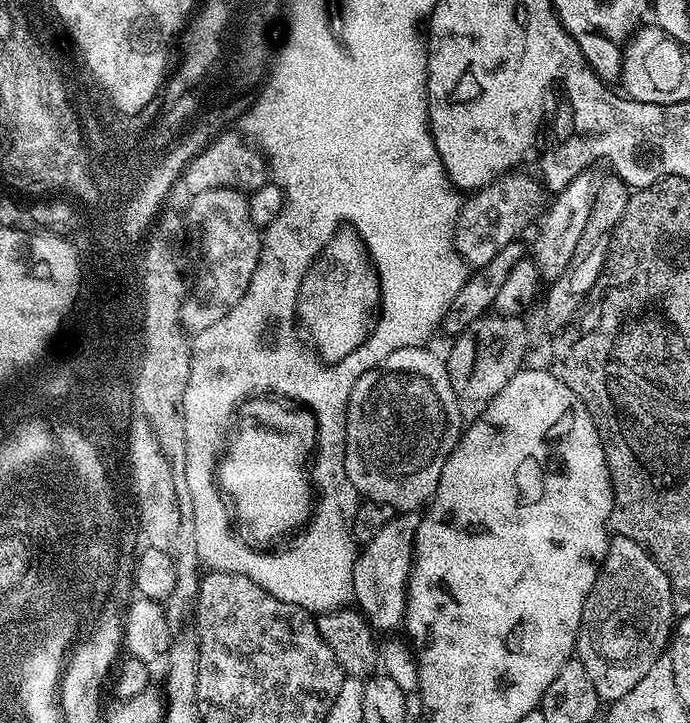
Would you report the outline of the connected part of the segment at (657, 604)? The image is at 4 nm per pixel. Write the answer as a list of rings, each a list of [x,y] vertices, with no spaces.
[[[613,535],[608,540],[608,553],[600,565],[594,586],[590,594],[586,594],[574,649],[582,666],[586,666],[586,674],[590,674],[590,682],[594,682],[594,690],[598,690],[601,701],[611,702],[622,698],[622,694],[630,694],[630,690],[634,690],[634,686],[646,678],[646,670],[650,670],[650,666],[665,655],[673,627],[672,591],[666,574],[655,558],[638,546],[638,542]]]

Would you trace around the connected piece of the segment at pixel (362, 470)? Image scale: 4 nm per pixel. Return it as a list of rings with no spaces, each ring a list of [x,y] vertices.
[[[427,347],[403,348],[374,366],[374,370],[366,370],[366,374],[354,382],[354,390],[350,390],[346,406],[346,474],[361,497],[383,504],[400,514],[423,509],[436,495],[443,466],[455,450],[462,433],[462,404],[450,386],[448,365],[441,357],[439,360],[428,351]]]

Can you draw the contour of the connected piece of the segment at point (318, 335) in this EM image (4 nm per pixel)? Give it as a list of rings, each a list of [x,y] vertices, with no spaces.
[[[348,226],[341,227],[300,284],[300,293],[296,299],[299,327],[321,361],[336,364],[346,358],[350,350],[362,346],[372,331],[379,306],[380,277],[376,275],[368,249],[355,230]]]

